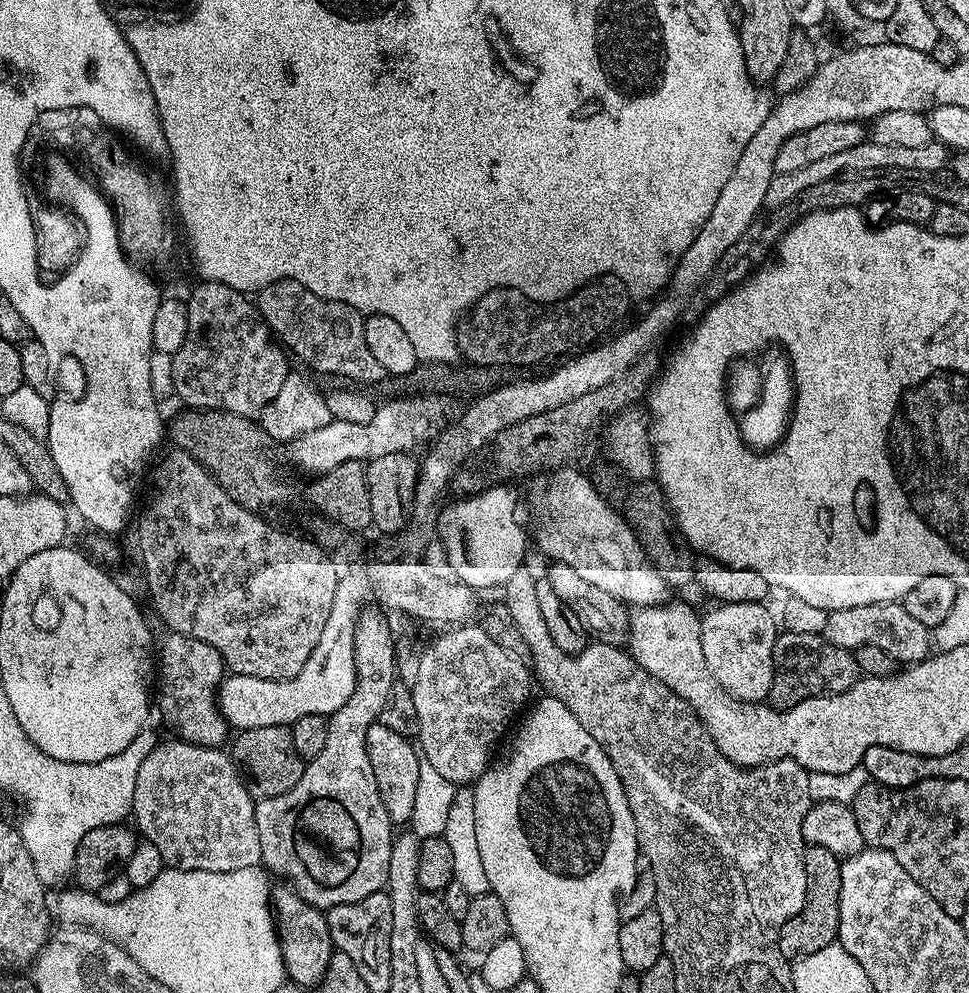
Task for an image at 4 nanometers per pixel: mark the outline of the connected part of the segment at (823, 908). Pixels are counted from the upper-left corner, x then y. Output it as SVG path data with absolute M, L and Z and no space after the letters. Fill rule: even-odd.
M805 847L804 865L806 866L806 902L800 913L780 931L780 949L790 962L800 960L810 954L818 954L822 946L837 943L838 937L838 898L840 897L841 857L830 854L830 850Z

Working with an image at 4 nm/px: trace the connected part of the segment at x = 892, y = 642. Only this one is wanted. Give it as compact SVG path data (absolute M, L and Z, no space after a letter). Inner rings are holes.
M903 603L850 606L850 610L834 610L823 617L822 635L826 642L854 650L858 646L878 646L900 666L911 666L927 660L932 650L932 634L922 622L906 614Z

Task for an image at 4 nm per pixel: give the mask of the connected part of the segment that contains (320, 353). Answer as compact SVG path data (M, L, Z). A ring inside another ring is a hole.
M274 280L260 289L258 307L277 341L314 371L345 376L348 382L361 380L364 384L385 379L382 366L366 346L364 316L357 305L347 304L342 298L314 294L299 280Z

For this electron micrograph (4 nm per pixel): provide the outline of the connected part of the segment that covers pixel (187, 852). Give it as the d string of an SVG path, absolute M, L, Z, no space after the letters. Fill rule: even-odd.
M172 738L169 744L157 743L138 769L131 819L136 820L139 835L158 846L158 854L162 854L168 868L187 872L247 872L261 863L256 801L240 780L231 755L219 747L189 744L179 738Z

